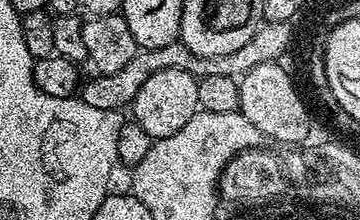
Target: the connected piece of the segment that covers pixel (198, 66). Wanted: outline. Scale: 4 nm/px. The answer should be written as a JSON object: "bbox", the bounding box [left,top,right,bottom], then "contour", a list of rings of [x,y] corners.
{"bbox":[80,41,244,111],"contour":[[[179,41],[168,45],[160,45],[160,49],[141,48],[136,53],[136,57],[132,57],[132,61],[128,61],[128,65],[124,65],[124,69],[119,69],[117,73],[95,74],[94,79],[88,80],[87,83],[85,80],[81,84],[80,98],[83,103],[93,105],[96,109],[118,111],[123,109],[122,107],[129,108],[134,102],[140,85],[144,85],[144,81],[148,81],[148,77],[152,77],[152,73],[160,73],[160,69],[184,69],[195,77],[204,75],[219,75],[220,77],[228,77],[229,75],[235,77],[244,76],[240,49],[236,49],[236,53],[224,53],[216,57],[200,57],[196,53],[192,53],[192,49],[188,49],[188,45],[184,45]]]}

